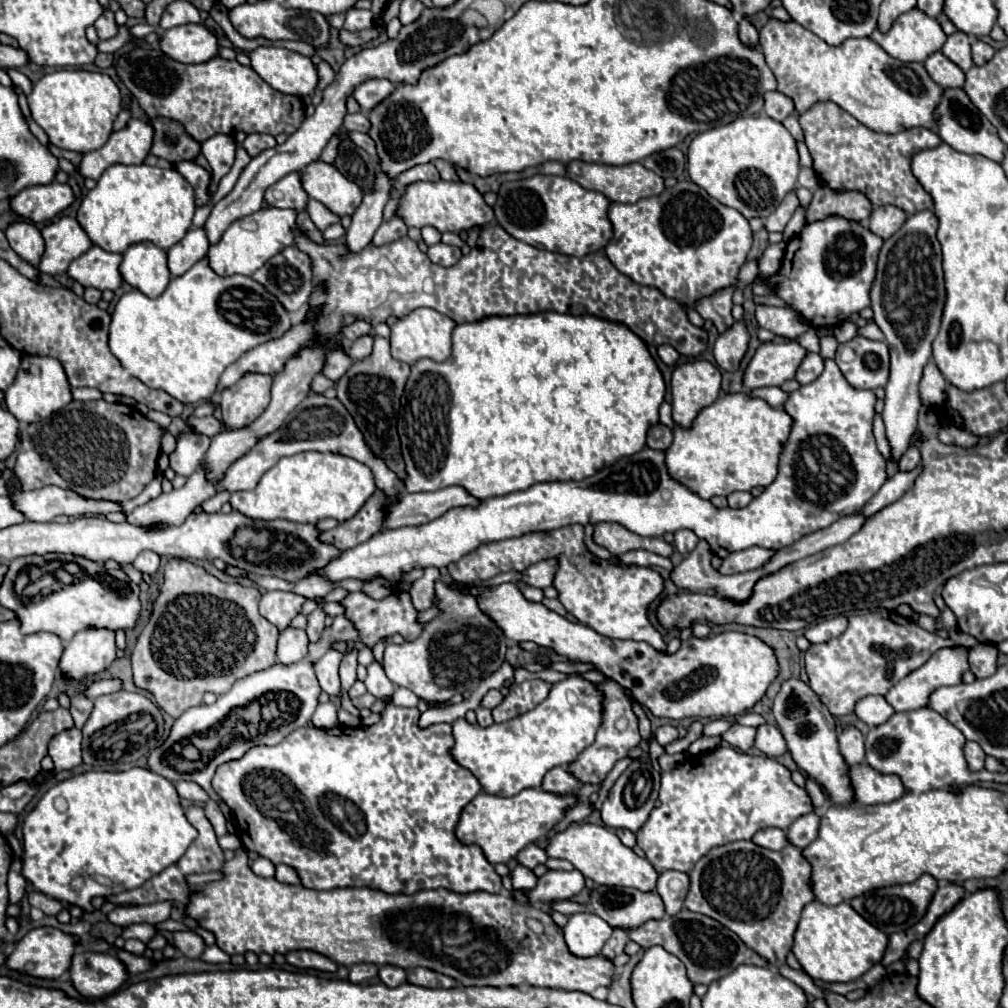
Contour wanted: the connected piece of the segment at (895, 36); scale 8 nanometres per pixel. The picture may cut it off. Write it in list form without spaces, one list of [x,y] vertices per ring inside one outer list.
[[[911,9],[893,21],[889,31],[875,29],[871,35],[891,57],[901,61],[923,63],[931,53],[939,51],[947,39],[939,21],[921,13],[921,9]]]

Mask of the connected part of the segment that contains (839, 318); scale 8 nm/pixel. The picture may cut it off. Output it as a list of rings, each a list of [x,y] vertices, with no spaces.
[[[825,217],[807,223],[803,231],[787,243],[781,269],[769,275],[765,285],[811,327],[835,327],[849,319],[851,313],[869,307],[869,289],[875,279],[881,245],[881,237],[845,217]]]

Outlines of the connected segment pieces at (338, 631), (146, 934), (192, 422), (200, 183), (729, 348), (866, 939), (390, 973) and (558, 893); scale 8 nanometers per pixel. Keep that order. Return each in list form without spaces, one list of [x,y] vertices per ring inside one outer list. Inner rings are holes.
[[[339,615],[339,617],[333,619],[333,625],[331,625],[331,627],[325,627],[325,629],[323,629],[319,641],[309,643],[309,657],[305,657],[305,661],[297,661],[297,663],[293,663],[293,665],[275,663],[275,665],[269,667],[269,669],[257,671],[257,673],[253,673],[253,675],[249,675],[249,677],[243,677],[243,679],[235,681],[235,685],[233,685],[227,693],[219,695],[213,705],[199,705],[199,707],[187,709],[179,719],[175,719],[175,723],[173,723],[173,727],[171,727],[171,733],[169,733],[169,737],[165,739],[165,743],[163,743],[161,747],[153,749],[153,753],[149,753],[149,757],[147,757],[149,769],[151,769],[153,773],[165,777],[165,779],[171,781],[171,783],[177,783],[177,781],[181,781],[181,779],[183,779],[183,781],[193,781],[193,783],[197,783],[199,787],[203,787],[211,799],[219,801],[217,793],[215,793],[213,787],[211,787],[211,779],[213,779],[215,769],[217,769],[221,763],[225,763],[225,761],[243,757],[245,751],[249,751],[249,749],[255,747],[255,745],[277,745],[277,743],[281,743],[291,731],[295,731],[295,729],[307,725],[307,723],[311,721],[311,715],[313,715],[315,707],[319,705],[319,693],[321,693],[321,687],[319,687],[317,677],[315,677],[315,673],[313,673],[313,663],[315,663],[321,655],[325,655],[325,651],[329,651],[335,641],[355,641],[355,639],[357,639],[355,627],[351,625],[351,621],[349,621],[347,617]],[[255,701],[261,703],[261,717],[263,717],[265,721],[263,721],[263,725],[259,725],[259,729],[263,729],[263,731],[257,731],[257,733],[253,735],[253,739],[239,737],[239,739],[231,741],[227,747],[219,747],[219,751],[215,753],[215,757],[213,757],[201,771],[193,771],[193,773],[177,773],[173,767],[169,767],[169,765],[163,761],[165,751],[171,749],[173,743],[179,743],[181,739],[191,737],[191,735],[195,735],[195,733],[207,733],[209,729],[217,727],[233,709],[247,707],[247,705],[251,705],[251,703],[255,703]]]
[[[129,925],[123,929],[123,939],[139,939],[143,943],[149,943],[153,939],[153,935],[157,935],[157,927],[155,925]]]
[[[213,415],[209,417],[203,417],[203,419],[197,419],[197,417],[187,417],[185,421],[189,427],[193,427],[197,433],[203,433],[207,437],[213,437],[217,435],[221,429],[223,429],[223,423],[219,419],[215,419]]]
[[[179,161],[179,163],[173,163],[171,167],[177,169],[193,185],[193,189],[197,193],[197,207],[207,205],[211,201],[211,193],[209,193],[211,173],[207,169],[203,169],[195,161]]]
[[[737,321],[731,329],[727,329],[723,335],[719,335],[719,339],[715,341],[713,355],[715,355],[717,365],[731,373],[737,371],[741,365],[741,359],[747,351],[747,343],[749,343],[749,333],[747,333],[745,325],[741,321]]]
[[[813,899],[805,905],[801,921],[793,937],[793,953],[801,963],[803,971],[813,979],[835,983],[835,981],[853,981],[867,973],[875,963],[881,961],[887,947],[887,935],[867,923],[849,903],[839,903],[835,907],[823,905]]]
[[[383,965],[379,969],[379,979],[389,987],[399,987],[401,983],[405,983],[405,971],[395,965]]]
[[[547,871],[539,877],[535,889],[531,889],[529,901],[531,903],[553,903],[561,899],[571,899],[585,887],[585,877],[581,871]]]

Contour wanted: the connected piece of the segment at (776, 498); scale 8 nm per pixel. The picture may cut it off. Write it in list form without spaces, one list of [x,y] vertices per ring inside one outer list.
[[[833,359],[825,361],[823,373],[809,385],[801,385],[793,391],[783,405],[783,409],[791,415],[793,425],[791,433],[783,445],[779,455],[779,473],[765,491],[755,497],[747,507],[731,509],[723,507],[717,509],[710,500],[701,499],[699,495],[691,493],[681,483],[673,481],[665,473],[665,455],[661,451],[653,451],[649,447],[641,449],[635,455],[621,457],[613,465],[599,469],[593,477],[585,481],[553,481],[553,483],[537,483],[525,491],[515,491],[501,497],[489,497],[481,501],[479,507],[459,507],[447,511],[443,517],[419,525],[419,527],[401,527],[401,529],[387,529],[377,533],[369,541],[343,551],[341,557],[333,559],[319,575],[329,577],[331,581],[341,581],[347,577],[355,579],[373,579],[383,577],[391,583],[397,583],[401,573],[411,571],[413,567],[443,567],[449,563],[459,561],[469,551],[477,549],[481,543],[501,541],[509,537],[521,537],[533,531],[551,531],[565,527],[569,523],[579,525],[595,525],[599,521],[613,521],[629,531],[643,535],[643,537],[661,537],[663,533],[675,533],[679,529],[691,529],[699,539],[705,539],[715,555],[725,559],[729,553],[743,551],[747,547],[765,547],[765,549],[781,549],[787,547],[801,537],[829,527],[843,515],[851,515],[859,511],[885,483],[885,457],[879,453],[873,437],[873,415],[875,415],[875,393],[869,389],[853,389],[849,381],[845,381],[843,373],[839,371]]]

